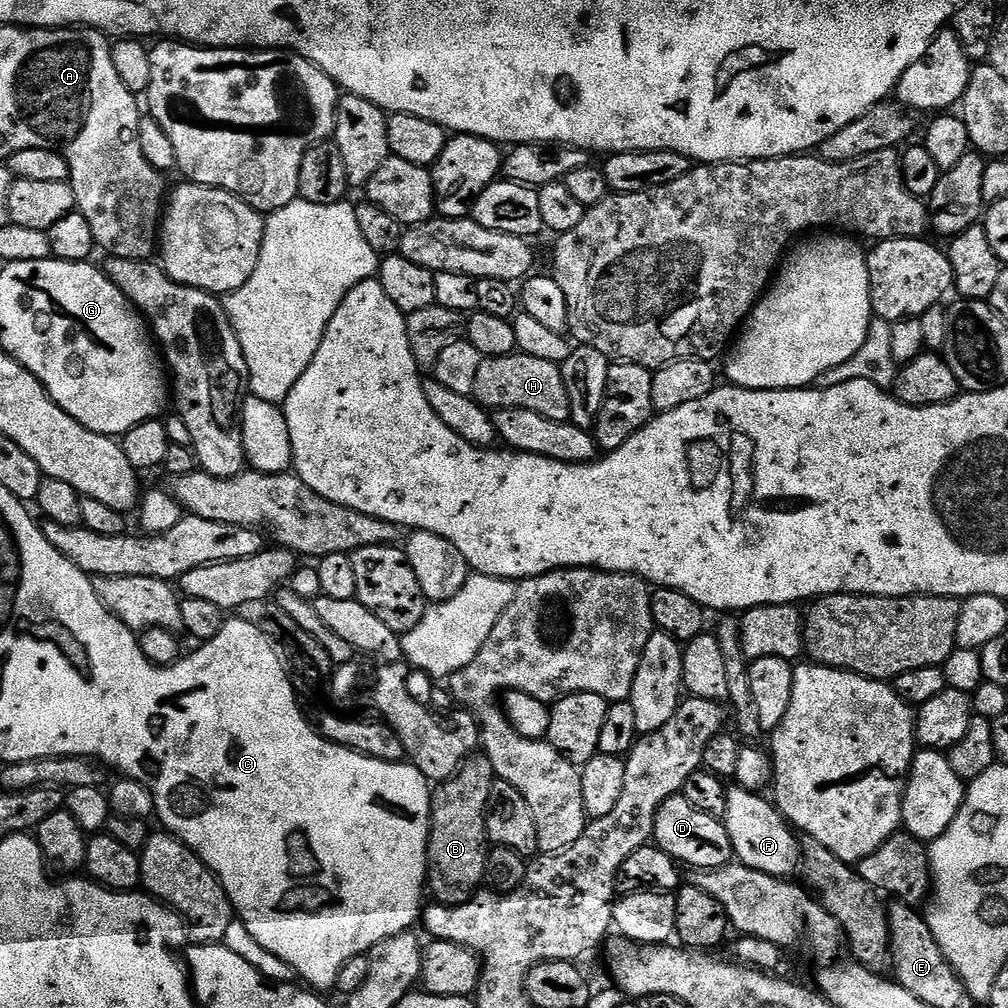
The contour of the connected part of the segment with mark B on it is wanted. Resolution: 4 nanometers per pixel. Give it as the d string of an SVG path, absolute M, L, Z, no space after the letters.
M483 754L469 756L463 768L432 794L432 833L428 836L427 891L438 904L466 904L481 891L490 841L486 830L490 790L497 782L494 766Z

